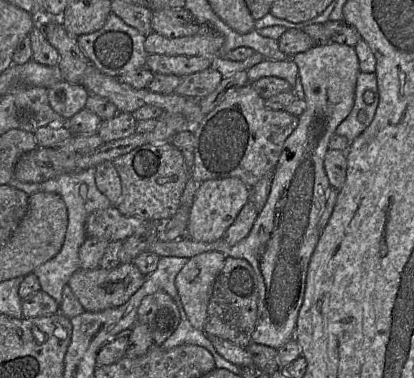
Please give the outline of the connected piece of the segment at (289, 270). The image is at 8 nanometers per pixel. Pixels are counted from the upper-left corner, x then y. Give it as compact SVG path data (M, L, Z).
M337 42L314 45L291 59L298 66L306 109L299 116L297 127L284 143L273 171L267 202L258 213L249 234L233 246L229 246L222 239L204 243L184 236L174 241L158 240L148 249L159 257L189 259L204 252L217 251L226 257L247 260L257 275L259 290L258 319L251 341L275 349L295 338L308 266L321 233L318 221L330 187L324 170L324 158L337 126L351 112L357 78L361 72L355 48Z

